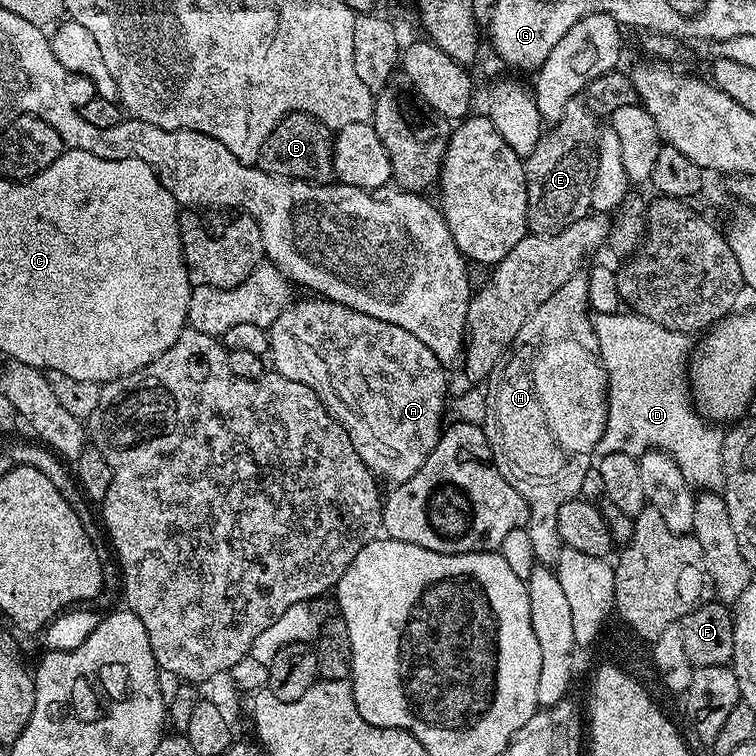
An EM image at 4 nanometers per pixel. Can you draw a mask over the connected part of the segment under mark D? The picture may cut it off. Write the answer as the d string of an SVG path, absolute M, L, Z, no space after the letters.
M619 310L614 313L595 313L592 329L598 338L600 360L608 379L608 413L602 438L596 447L600 456L606 454L630 454L639 457L644 452L665 452L674 458L678 470L693 489L719 493L724 486L722 446L724 432L715 423L704 419L692 402L690 391L690 357L694 352L689 333L666 330L650 318L642 318L637 312Z

